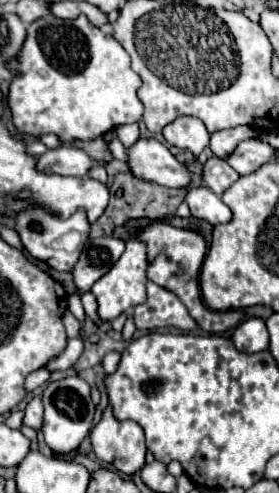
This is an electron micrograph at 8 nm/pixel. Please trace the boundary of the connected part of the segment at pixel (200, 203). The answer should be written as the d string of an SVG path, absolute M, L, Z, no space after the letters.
M189 187L185 201L187 201L193 217L203 219L211 225L229 223L229 219L233 217L229 207L209 187Z

